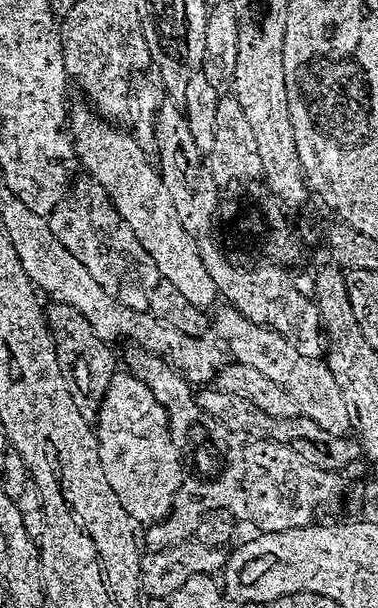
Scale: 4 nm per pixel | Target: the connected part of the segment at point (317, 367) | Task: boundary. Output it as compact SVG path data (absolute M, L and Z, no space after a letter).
M219 305L213 311L213 331L218 342L229 352L230 358L236 363L253 365L265 377L277 381L289 397L299 406L299 414L309 421L317 421L325 433L347 435L351 431L349 412L345 409L345 401L341 397L341 389L337 381L333 381L333 373L329 373L326 362L316 361L309 357L301 357L281 333L256 323L250 323L237 309L226 305Z

